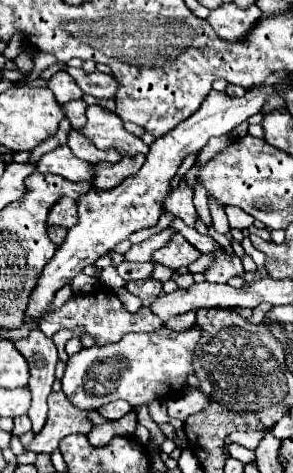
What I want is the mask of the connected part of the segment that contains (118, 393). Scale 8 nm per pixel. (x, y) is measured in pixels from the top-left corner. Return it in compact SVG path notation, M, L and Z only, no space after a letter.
M161 327L155 333L129 333L113 345L81 349L67 361L61 391L77 409L85 411L97 411L117 399L125 399L133 407L157 399L171 399L179 393L175 383L185 383L185 377L193 373L191 357L201 335L201 329L193 327L187 331L169 331Z

